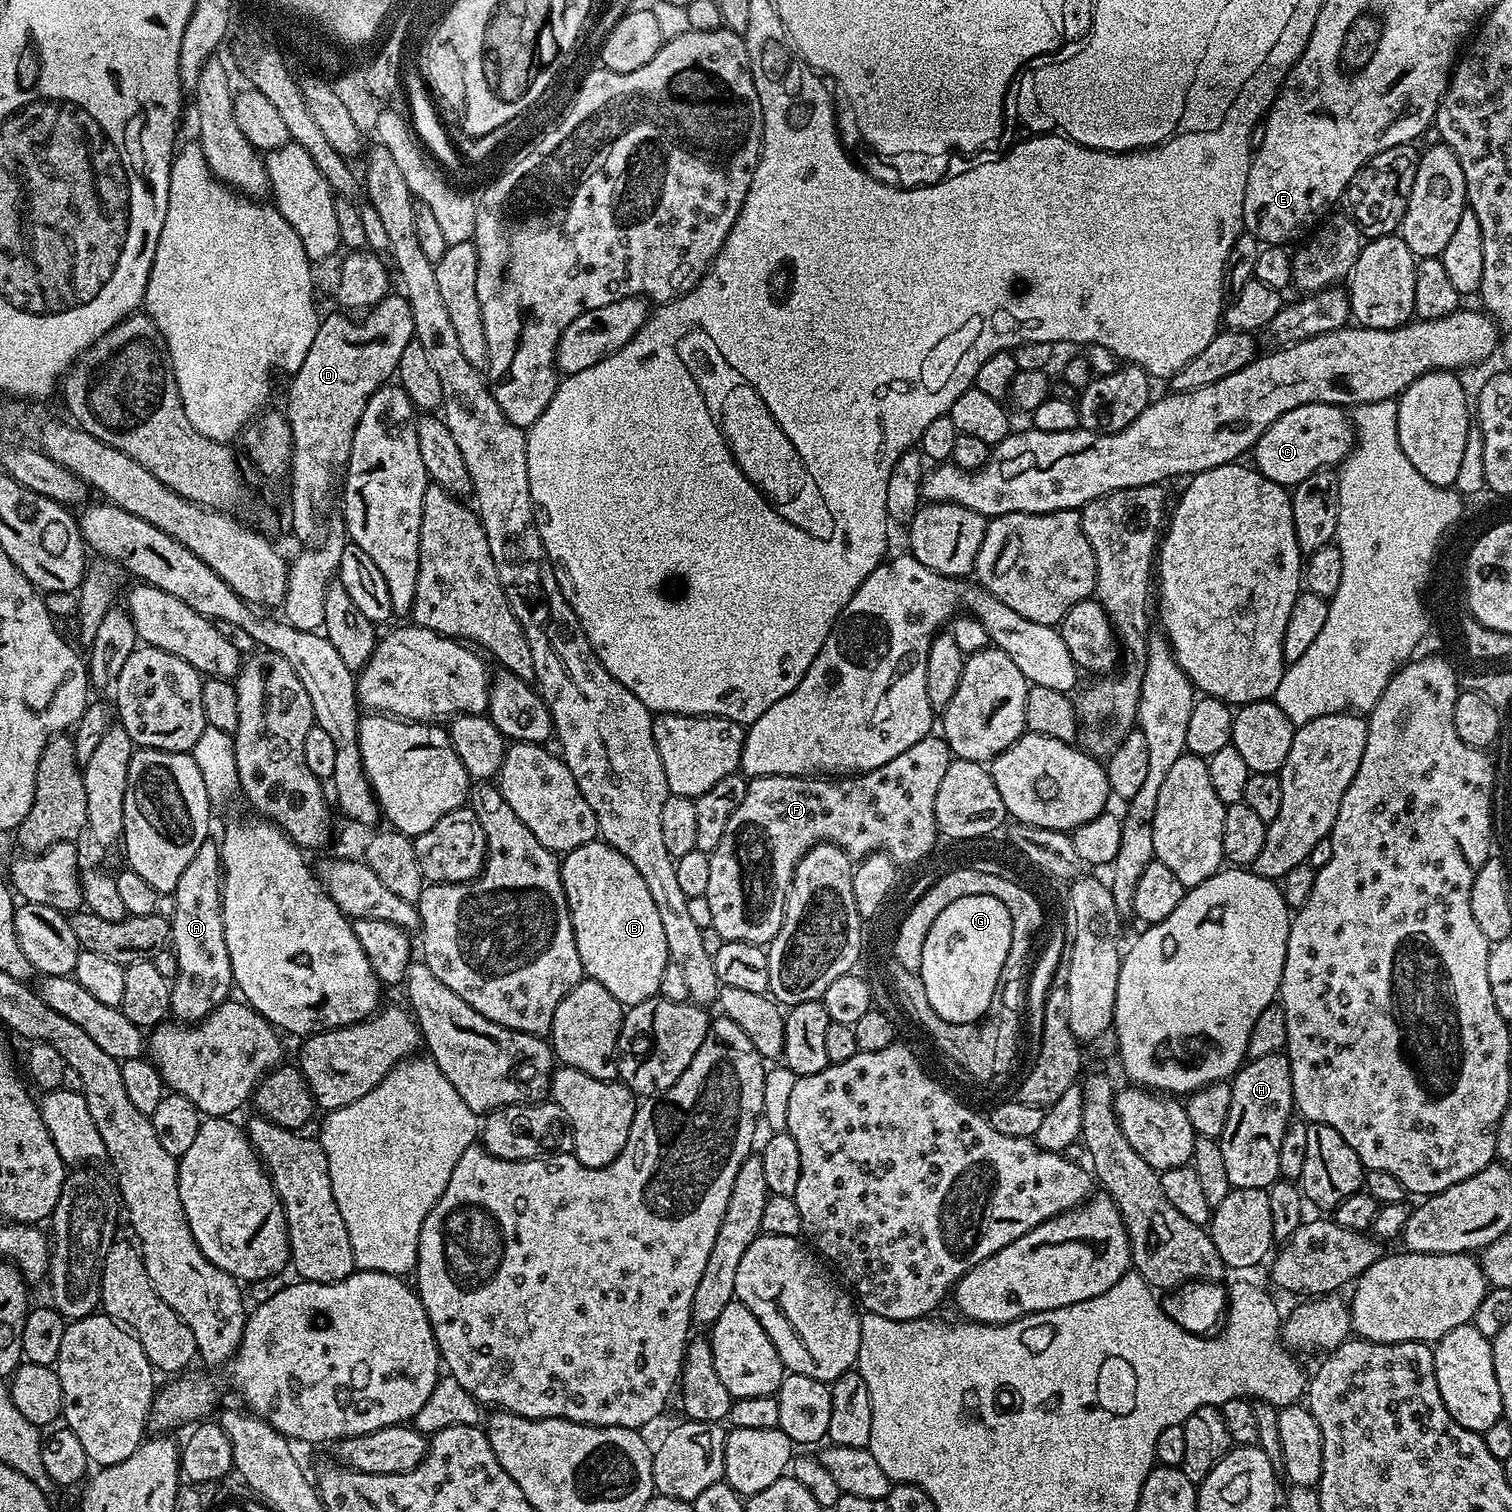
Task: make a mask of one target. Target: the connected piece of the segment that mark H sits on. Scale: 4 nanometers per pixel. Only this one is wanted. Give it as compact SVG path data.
M1273 1054L1245 1063L1231 1081L1228 1117L1218 1137L1232 1188L1269 1189L1280 1176L1279 1147L1294 1116L1292 1066L1287 1055Z

